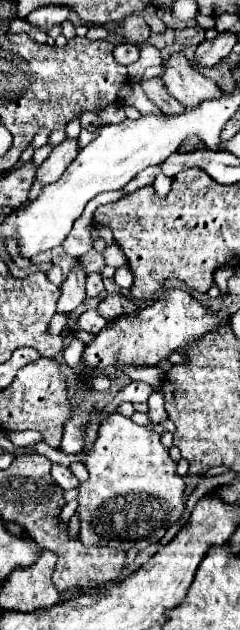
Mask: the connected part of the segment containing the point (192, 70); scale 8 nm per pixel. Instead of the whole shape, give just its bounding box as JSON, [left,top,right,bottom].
[163,53,223,107]

